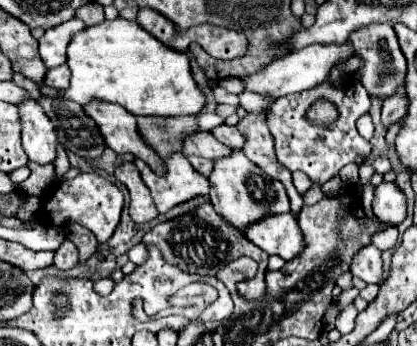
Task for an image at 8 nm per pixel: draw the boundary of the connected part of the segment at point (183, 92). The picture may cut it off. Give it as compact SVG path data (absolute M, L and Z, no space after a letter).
M125 18L105 20L77 32L67 48L67 66L71 68L71 86L58 91L43 83L39 85L43 94L63 96L81 106L91 100L115 102L135 116L165 118L197 116L207 104L203 90L191 74L189 56L161 44L137 22L129 22Z

